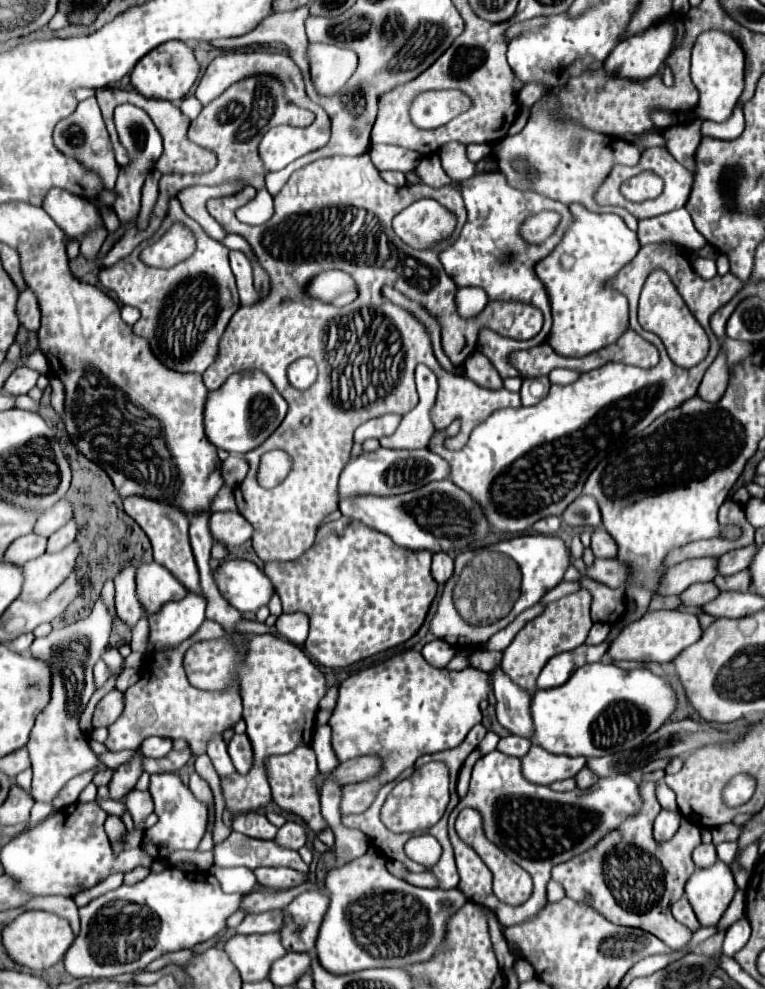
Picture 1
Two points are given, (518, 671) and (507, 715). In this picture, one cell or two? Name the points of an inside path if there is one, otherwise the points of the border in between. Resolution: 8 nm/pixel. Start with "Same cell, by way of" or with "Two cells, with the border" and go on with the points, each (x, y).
Two cells, with the border (500, 667), (502, 672), (507, 677), (510, 677), (514, 684), (517, 684), (522, 690), (531, 695)

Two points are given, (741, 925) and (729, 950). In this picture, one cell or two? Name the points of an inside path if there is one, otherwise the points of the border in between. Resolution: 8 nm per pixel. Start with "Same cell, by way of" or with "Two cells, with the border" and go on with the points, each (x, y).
Same cell, by way of (736, 938)

